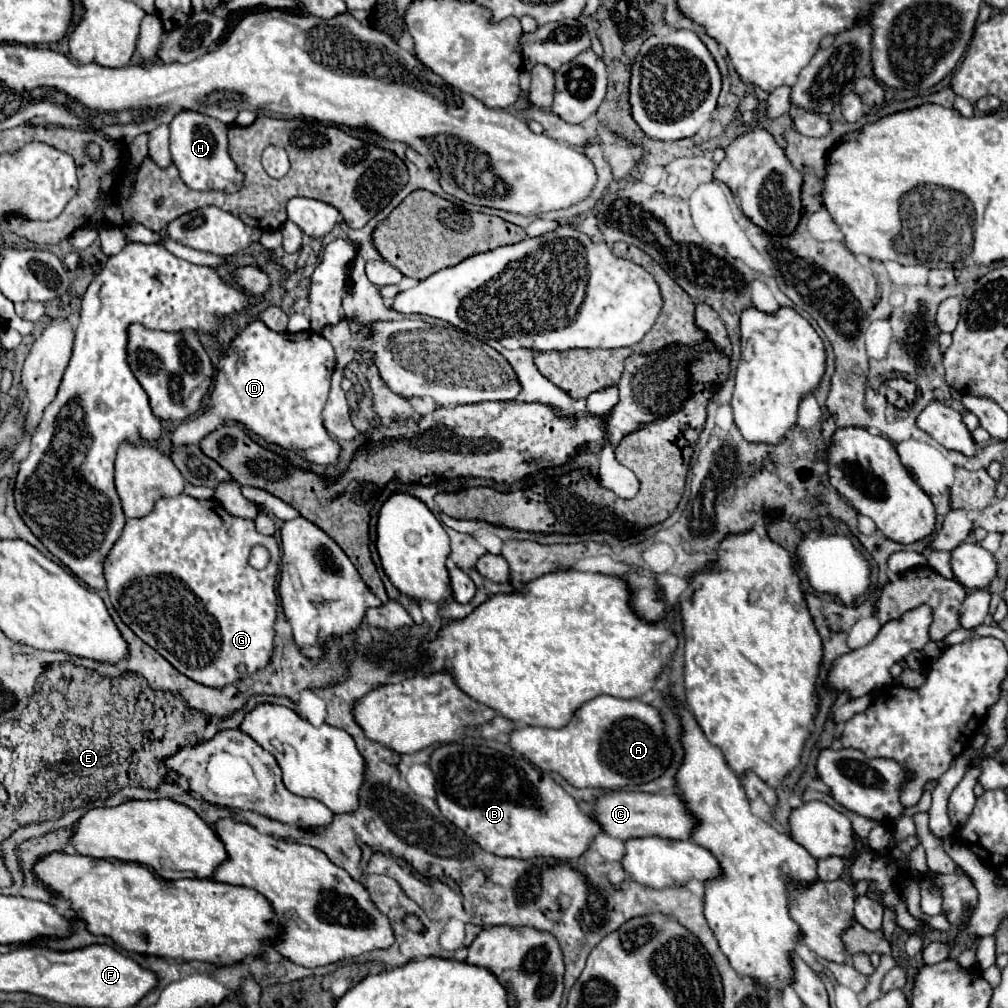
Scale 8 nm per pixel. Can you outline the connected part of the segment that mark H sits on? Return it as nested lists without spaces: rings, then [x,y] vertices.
[[[181,110],[169,124],[171,128],[171,156],[179,168],[181,180],[193,190],[217,190],[225,194],[243,188],[243,172],[227,152],[227,126],[211,116],[193,110]]]

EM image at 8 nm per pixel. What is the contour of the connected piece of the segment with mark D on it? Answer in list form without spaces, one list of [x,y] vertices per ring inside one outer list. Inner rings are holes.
[[[257,318],[231,340],[217,364],[207,408],[179,422],[173,432],[173,444],[199,444],[223,422],[235,420],[267,442],[305,454],[311,462],[333,464],[339,456],[339,444],[327,434],[321,420],[333,368],[333,346],[321,334],[313,330],[279,334]]]

